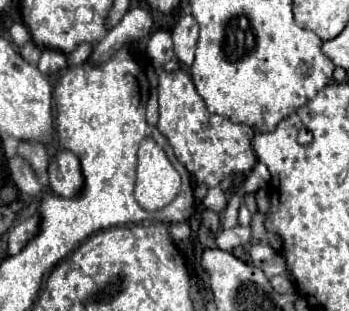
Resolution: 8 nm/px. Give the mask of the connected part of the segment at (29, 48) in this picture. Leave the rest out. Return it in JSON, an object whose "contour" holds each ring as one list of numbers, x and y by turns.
{"contour":[[32,40,26,42,26,44,20,48,20,54,22,54,22,58,28,60,32,66,36,66,38,60,40,60,40,48,38,48]]}

